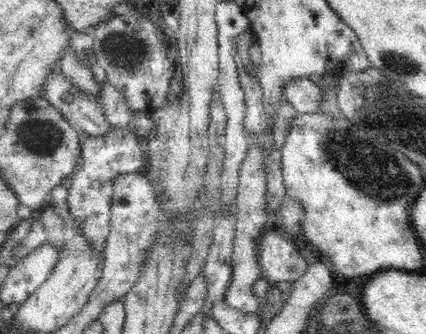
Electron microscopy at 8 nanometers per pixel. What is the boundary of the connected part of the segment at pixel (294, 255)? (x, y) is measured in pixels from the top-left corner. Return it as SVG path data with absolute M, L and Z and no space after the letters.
M275 224L262 233L258 262L272 284L279 281L292 284L306 273L309 266L300 253L299 243L286 238Z

